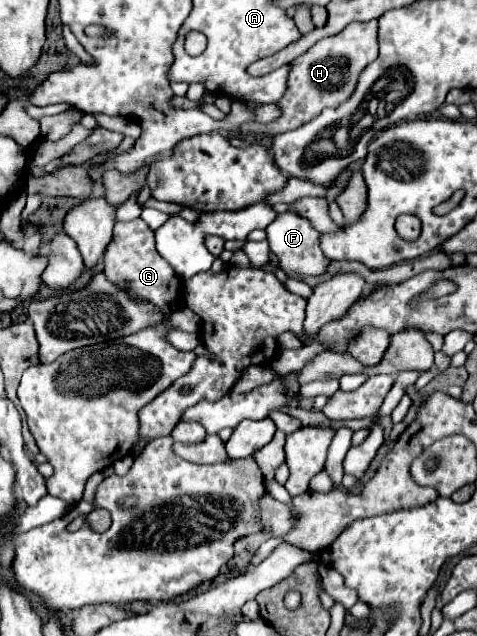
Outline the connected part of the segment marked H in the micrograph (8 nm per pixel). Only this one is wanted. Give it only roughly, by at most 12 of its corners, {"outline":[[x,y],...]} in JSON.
{"outline":[[377,19],[349,23],[293,61],[271,136],[339,107],[379,55]]}

